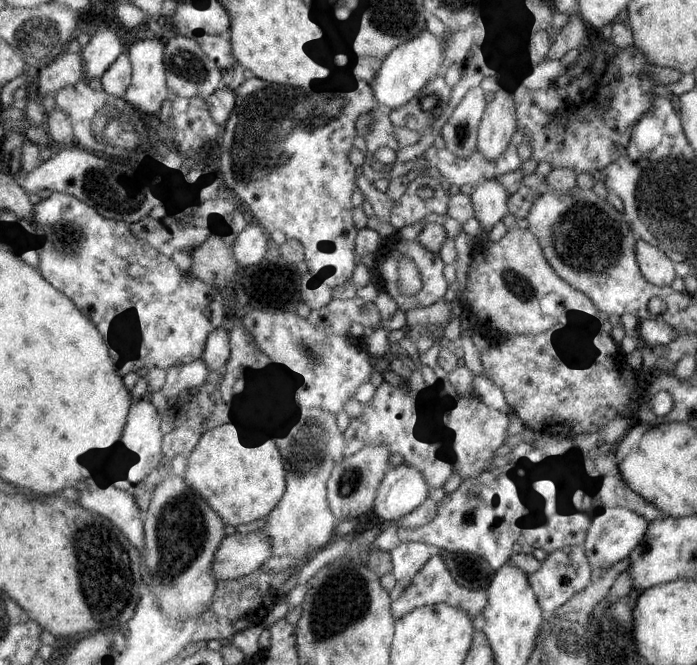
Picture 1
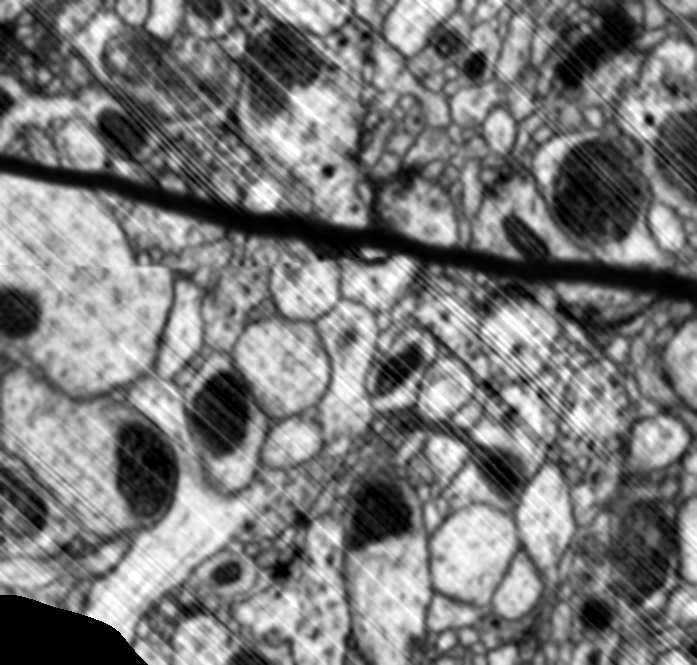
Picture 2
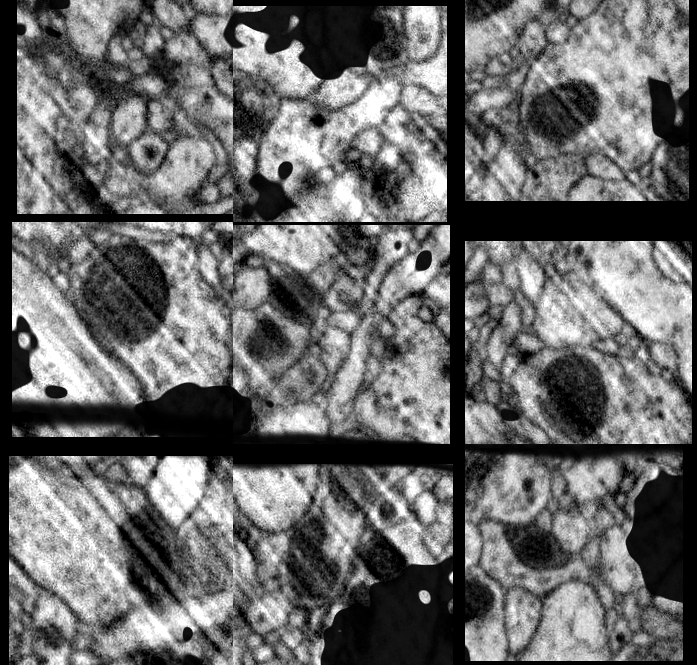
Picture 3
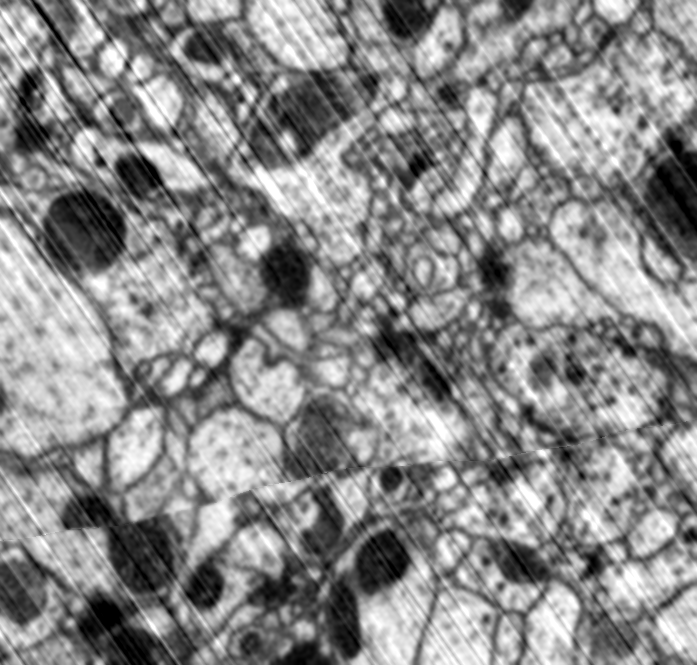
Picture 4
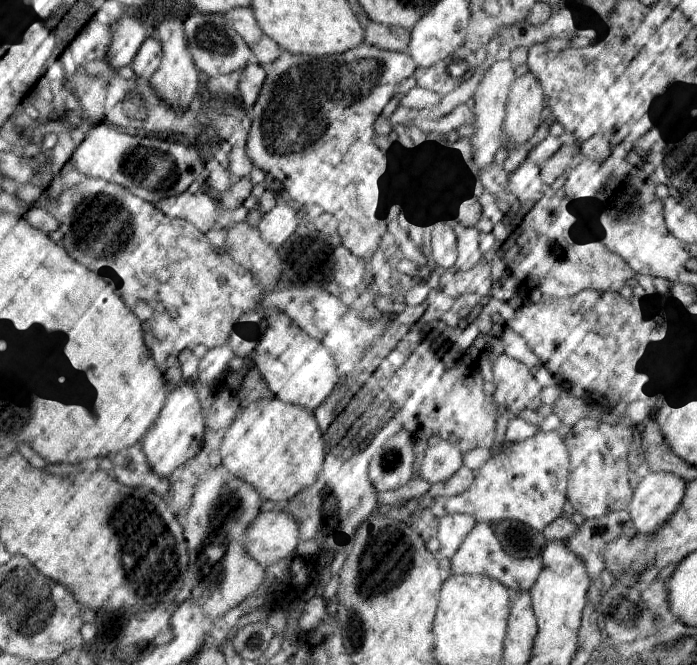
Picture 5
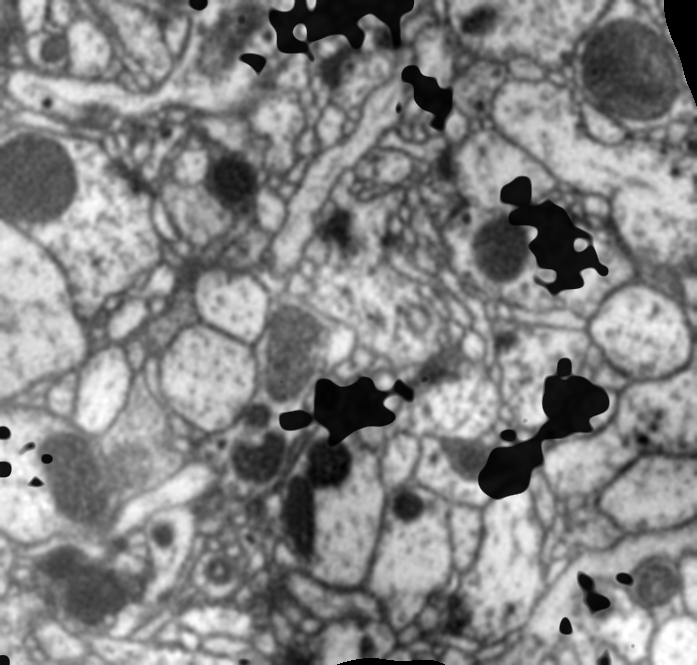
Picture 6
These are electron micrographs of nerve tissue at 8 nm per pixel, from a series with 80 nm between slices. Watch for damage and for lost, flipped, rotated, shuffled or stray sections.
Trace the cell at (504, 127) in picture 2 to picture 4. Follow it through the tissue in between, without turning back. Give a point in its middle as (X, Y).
(510, 224)

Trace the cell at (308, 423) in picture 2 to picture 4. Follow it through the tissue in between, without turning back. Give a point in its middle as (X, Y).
(259, 546)

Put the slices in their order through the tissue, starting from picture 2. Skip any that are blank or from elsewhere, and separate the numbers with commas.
2, 1, 5, 4, 6, 3

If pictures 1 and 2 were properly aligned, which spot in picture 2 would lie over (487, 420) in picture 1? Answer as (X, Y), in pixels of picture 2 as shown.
(533, 313)

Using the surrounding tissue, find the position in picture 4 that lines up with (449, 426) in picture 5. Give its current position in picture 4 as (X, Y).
(416, 450)

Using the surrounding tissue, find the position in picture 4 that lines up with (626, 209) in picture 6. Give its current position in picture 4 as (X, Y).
(671, 345)

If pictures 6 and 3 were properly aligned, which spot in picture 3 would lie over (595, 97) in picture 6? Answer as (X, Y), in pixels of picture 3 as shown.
(669, 196)

